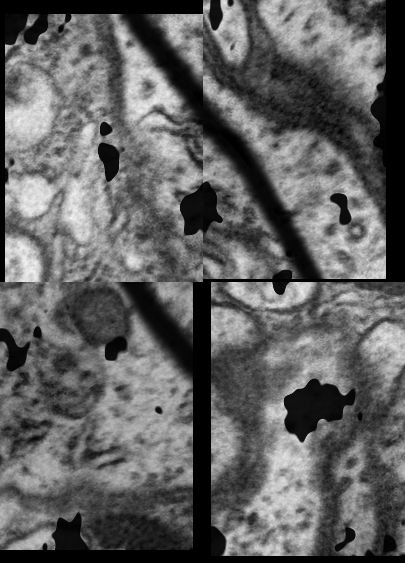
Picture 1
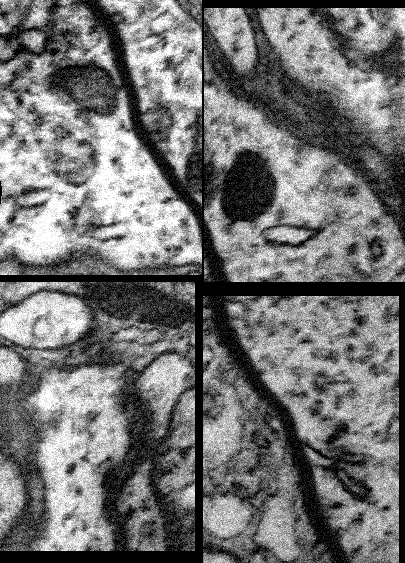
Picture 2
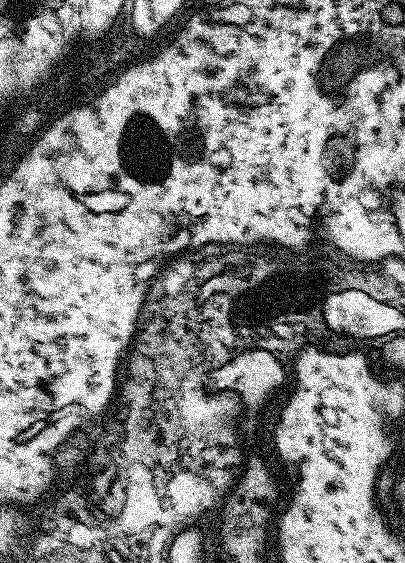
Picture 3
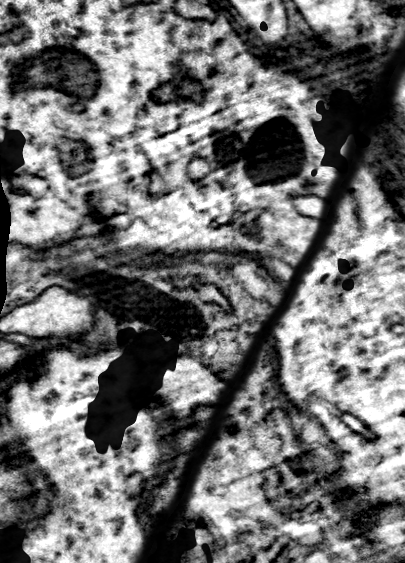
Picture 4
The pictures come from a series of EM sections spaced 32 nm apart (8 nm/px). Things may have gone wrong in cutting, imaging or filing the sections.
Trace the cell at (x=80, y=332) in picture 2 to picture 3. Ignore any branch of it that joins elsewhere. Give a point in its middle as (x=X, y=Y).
(x=354, y=314)

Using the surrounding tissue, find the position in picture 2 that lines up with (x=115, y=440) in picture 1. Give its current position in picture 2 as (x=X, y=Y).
(x=114, y=215)

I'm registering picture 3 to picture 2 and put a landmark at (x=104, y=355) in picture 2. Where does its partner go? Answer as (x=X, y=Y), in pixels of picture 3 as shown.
(x=316, y=349)

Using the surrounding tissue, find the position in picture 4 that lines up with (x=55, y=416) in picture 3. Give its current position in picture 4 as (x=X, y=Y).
(x=332, y=407)

